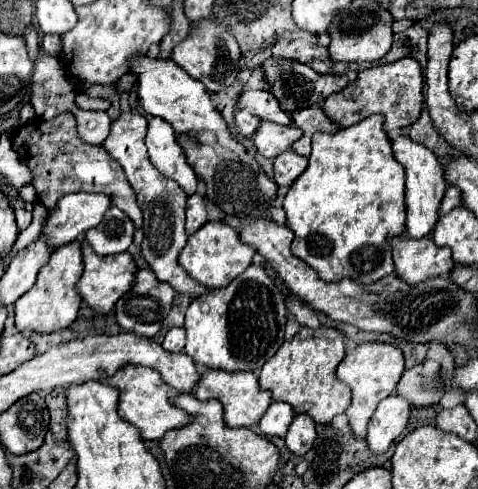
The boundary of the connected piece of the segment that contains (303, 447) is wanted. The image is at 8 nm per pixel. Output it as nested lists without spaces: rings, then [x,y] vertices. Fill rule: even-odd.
[[[296,414],[284,440],[290,452],[302,456],[312,448],[314,438],[316,438],[316,422],[308,414]]]

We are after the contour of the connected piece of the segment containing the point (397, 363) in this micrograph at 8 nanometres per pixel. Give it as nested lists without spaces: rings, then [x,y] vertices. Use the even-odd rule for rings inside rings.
[[[364,342],[364,344],[356,346],[354,352],[348,352],[346,360],[340,362],[336,376],[340,382],[348,384],[352,390],[352,404],[348,406],[346,416],[350,420],[354,438],[358,438],[358,440],[366,438],[366,428],[368,428],[368,422],[370,422],[378,402],[394,392],[402,372],[404,372],[402,350],[392,344],[384,344],[384,342]]]

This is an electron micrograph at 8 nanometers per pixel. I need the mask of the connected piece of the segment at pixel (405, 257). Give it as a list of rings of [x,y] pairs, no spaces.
[[[406,232],[400,236],[394,236],[390,240],[392,246],[392,258],[394,258],[394,272],[400,274],[408,284],[418,284],[420,280],[432,278],[432,276],[440,276],[440,274],[448,274],[452,270],[452,256],[448,248],[438,248],[432,240],[432,236],[424,236],[424,238],[410,238]]]

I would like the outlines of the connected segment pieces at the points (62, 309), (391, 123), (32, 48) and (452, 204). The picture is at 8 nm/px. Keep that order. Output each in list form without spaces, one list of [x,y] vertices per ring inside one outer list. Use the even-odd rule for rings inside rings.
[[[80,240],[66,244],[64,248],[56,248],[50,256],[50,262],[42,268],[38,274],[36,284],[16,300],[14,312],[16,312],[16,330],[18,332],[42,332],[50,334],[54,330],[68,328],[80,308],[80,294],[76,292],[74,284],[82,276],[82,252],[80,252]]]
[[[404,58],[392,64],[382,64],[382,66],[374,66],[358,72],[356,80],[350,82],[342,92],[336,92],[324,100],[322,110],[340,128],[348,128],[368,118],[370,114],[384,114],[386,118],[384,130],[392,130],[392,128],[414,124],[420,116],[422,102],[424,102],[424,96],[422,96],[420,64],[414,58]]]
[[[28,26],[26,30],[24,30],[24,38],[27,44],[29,57],[31,61],[34,63],[36,60],[36,56],[39,51],[39,36],[37,30],[34,28],[34,26]]]
[[[450,186],[448,190],[446,190],[446,194],[444,194],[444,200],[442,200],[442,204],[440,204],[440,216],[444,216],[444,214],[448,214],[450,210],[454,210],[456,206],[460,206],[460,202],[462,202],[462,198],[460,198],[462,194],[460,194],[460,190],[456,188],[456,186]]]

